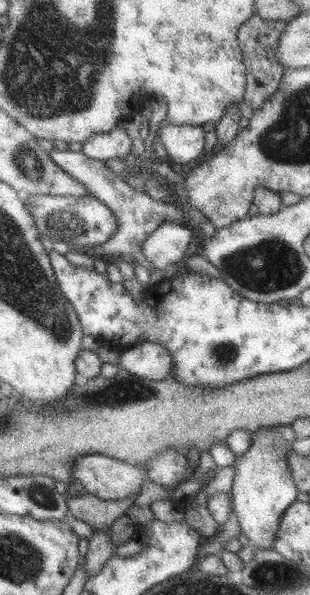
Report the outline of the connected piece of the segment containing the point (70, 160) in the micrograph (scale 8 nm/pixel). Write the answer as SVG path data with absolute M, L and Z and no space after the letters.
M70 148L52 149L50 155L56 165L59 165L69 175L73 175L75 179L81 181L93 197L103 201L111 210L111 214L115 216L115 220L117 220L116 230L108 241L103 245L89 249L95 256L105 259L105 257L116 253L122 258L135 259L135 264L147 267L148 262L142 259L140 245L155 227L159 226L163 221L189 226L189 219L184 210L172 203L153 201L145 192L135 191L135 189L127 185L125 178L113 174L105 161L88 157L84 152L73 151Z

